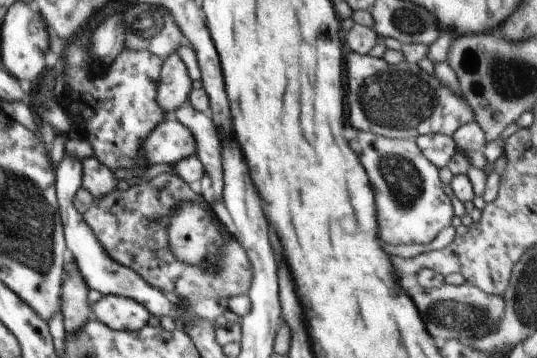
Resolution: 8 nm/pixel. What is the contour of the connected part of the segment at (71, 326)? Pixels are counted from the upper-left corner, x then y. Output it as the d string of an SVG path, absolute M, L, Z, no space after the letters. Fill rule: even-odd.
M69 256L64 265L64 271L61 301L65 331L74 333L89 320L88 293L90 289L85 285L74 260Z

